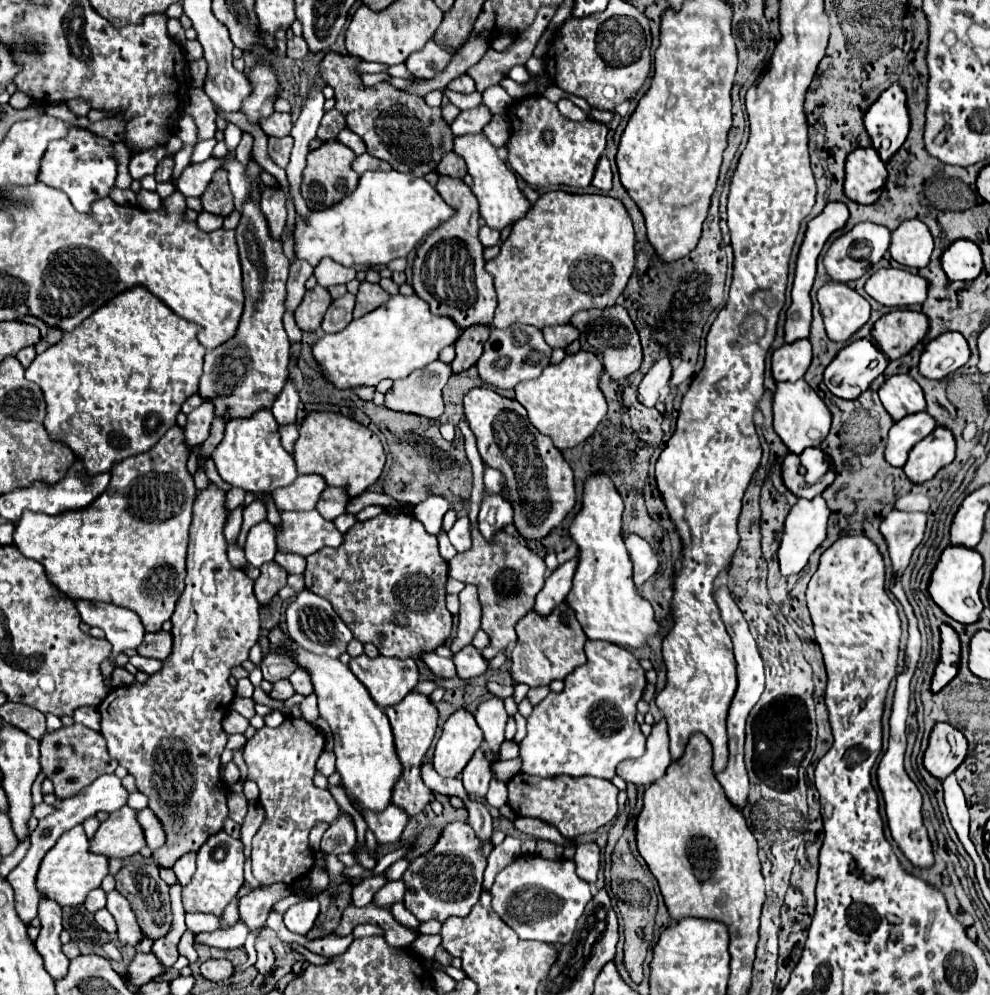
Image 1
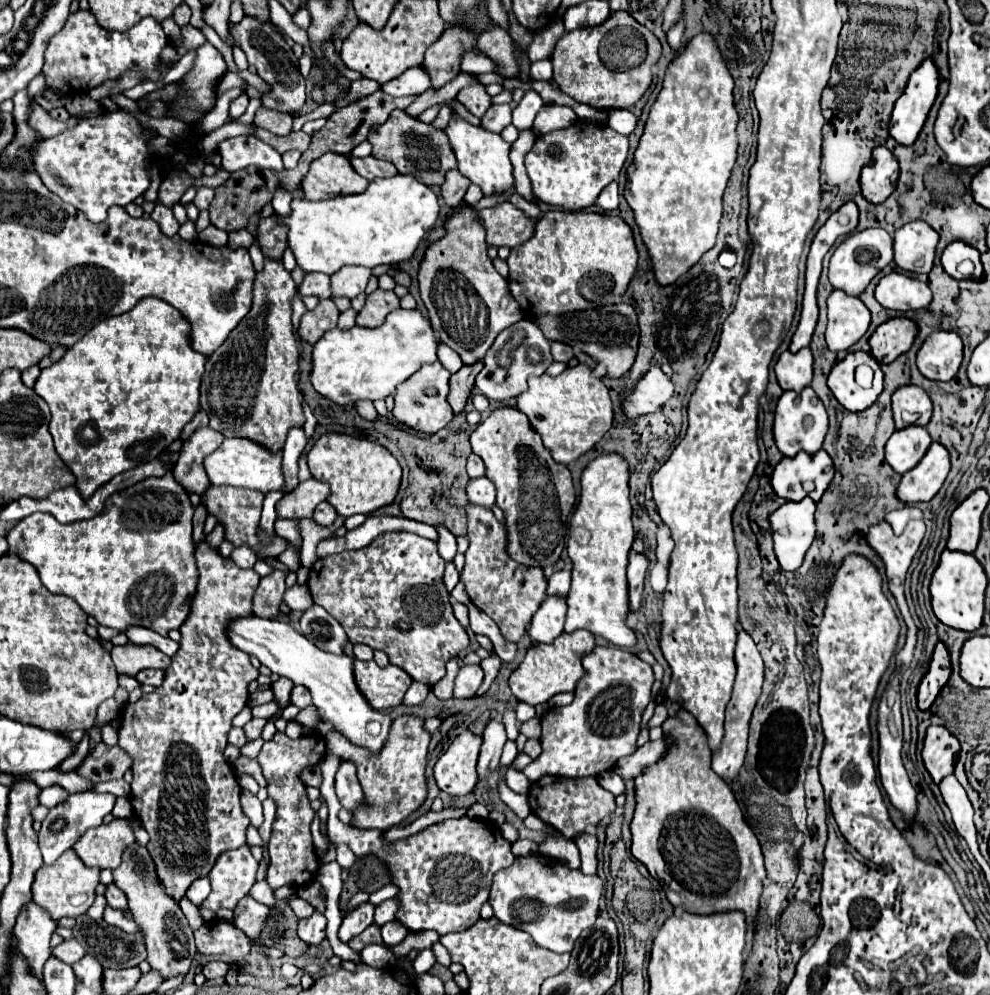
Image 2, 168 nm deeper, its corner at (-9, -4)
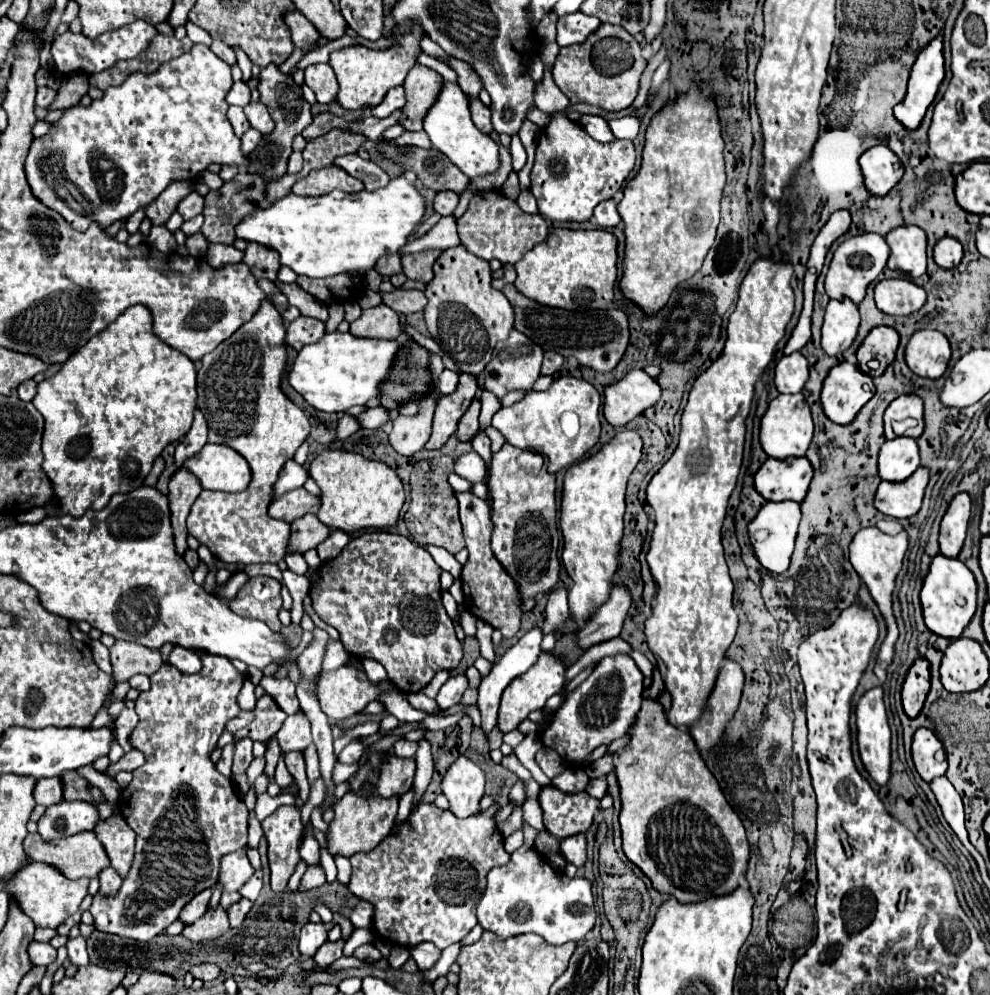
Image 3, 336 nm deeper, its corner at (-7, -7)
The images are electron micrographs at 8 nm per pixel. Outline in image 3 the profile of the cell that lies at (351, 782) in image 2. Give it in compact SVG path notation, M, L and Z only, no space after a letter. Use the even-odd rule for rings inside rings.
M349 743L341 753L339 753L339 763L343 763L343 765L353 765L353 763L357 763L359 759L361 759L361 755L363 755L363 751L365 751L365 747L361 745L361 743Z

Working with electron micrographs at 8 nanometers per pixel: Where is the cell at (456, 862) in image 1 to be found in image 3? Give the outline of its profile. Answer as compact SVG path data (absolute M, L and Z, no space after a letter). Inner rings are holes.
M423 803L419 805L415 811L409 813L409 817L391 829L391 833L369 853L357 853L351 857L351 865L353 865L353 875L351 875L351 881L349 881L349 891L369 903L375 905L375 915L373 915L373 929L377 931L377 935L387 941L387 943L393 943L393 945L401 945L401 947L415 947L423 941L431 941L435 943L439 949L445 949L453 943L459 943L475 925L477 925L477 903L485 891L485 885L487 885L487 873L497 867L497 865L507 865L509 863L509 853L503 849L503 835L501 831L497 829L495 821L493 821L493 815L495 815L495 805L489 807L487 811L483 813L477 813L477 815L471 815L469 819L457 819L449 809L439 809L435 807L433 803Z

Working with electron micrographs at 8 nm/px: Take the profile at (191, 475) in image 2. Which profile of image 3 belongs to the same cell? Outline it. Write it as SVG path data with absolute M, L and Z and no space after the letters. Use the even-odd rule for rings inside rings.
M181 467L177 473L173 473L173 479L169 481L171 523L173 523L175 547L177 547L179 555L183 555L183 551L187 549L185 519L187 519L189 509L201 491L203 491L201 483L197 483L197 479L193 479L193 475L189 475L189 471L185 471L185 467Z

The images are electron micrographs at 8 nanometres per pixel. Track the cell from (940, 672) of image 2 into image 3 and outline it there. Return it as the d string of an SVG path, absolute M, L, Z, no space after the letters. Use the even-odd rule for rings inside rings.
M919 657L913 667L909 669L907 677L905 677L905 683L903 683L903 693L901 693L901 699L903 699L903 709L909 717L917 717L923 703L925 703L925 697L931 689L931 671L929 671L929 661L925 657Z

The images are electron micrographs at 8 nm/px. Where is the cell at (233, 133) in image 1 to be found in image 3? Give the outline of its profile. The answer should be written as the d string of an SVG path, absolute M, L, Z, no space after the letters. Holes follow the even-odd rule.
M193 45L191 51L187 51L185 55L167 61L159 67L157 73L153 75L129 75L129 79L119 85L119 87L109 87L103 95L103 99L93 101L89 107L69 107L69 111L53 125L49 135L43 135L39 139L35 139L31 143L27 161L25 161L25 173L27 173L27 181L31 185L31 191L35 197L39 197L47 207L53 207L59 215L63 215L77 231L85 231L89 227L91 221L101 223L101 227L109 227L113 221L117 219L127 219L129 215L133 215L139 207L147 207L153 199L157 199L161 195L161 191L171 183L171 181L193 181L201 171L205 171L211 163L219 163L219 165L235 165L235 167L249 167L249 155L245 155L241 151L241 139L233 133L231 123L225 117L227 111L227 103L225 103L225 95L231 89L233 79L231 79L231 67L223 61L217 59L217 55L213 55L213 51L207 45Z

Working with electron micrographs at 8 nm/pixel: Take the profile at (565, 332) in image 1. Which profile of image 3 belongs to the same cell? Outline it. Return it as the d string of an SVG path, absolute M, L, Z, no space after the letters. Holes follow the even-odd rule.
M547 351L545 353L545 359L543 359L543 365L541 365L541 375L553 375L555 371L559 371L559 367L563 365L563 357L555 351Z

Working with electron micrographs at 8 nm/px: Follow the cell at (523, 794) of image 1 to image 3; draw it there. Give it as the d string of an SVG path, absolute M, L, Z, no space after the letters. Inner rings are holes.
M553 785L539 791L539 805L543 809L545 829L557 839L585 833L599 811L599 799L585 791L563 793Z

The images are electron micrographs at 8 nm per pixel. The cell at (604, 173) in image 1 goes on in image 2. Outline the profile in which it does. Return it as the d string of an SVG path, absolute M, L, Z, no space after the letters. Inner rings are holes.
M611 182L597 198L597 206L603 208L605 212L611 212L619 206L619 192L617 192L617 182Z

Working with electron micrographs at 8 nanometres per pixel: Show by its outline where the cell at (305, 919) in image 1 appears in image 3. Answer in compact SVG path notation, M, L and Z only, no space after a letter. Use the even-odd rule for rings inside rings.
M307 923L301 929L301 937L299 937L299 951L303 957L313 957L315 951L327 941L327 929L325 923Z

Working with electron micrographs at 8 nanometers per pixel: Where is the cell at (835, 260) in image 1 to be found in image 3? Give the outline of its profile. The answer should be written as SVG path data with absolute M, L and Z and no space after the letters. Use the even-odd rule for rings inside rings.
M861 233L847 241L843 241L829 265L829 273L825 279L825 291L831 299L841 299L843 295L849 297L853 303L861 303L867 291L867 285L877 279L877 275L885 269L889 257L889 247L885 243L885 237L873 235L873 233Z

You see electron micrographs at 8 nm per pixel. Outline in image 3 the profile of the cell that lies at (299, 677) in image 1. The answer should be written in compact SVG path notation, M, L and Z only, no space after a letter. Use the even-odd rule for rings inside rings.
M263 677L259 685L267 691L267 695L271 695L277 705L287 713L293 715L299 709L297 703L297 695L295 695L295 683L289 681L287 677L283 679L275 679L275 677Z

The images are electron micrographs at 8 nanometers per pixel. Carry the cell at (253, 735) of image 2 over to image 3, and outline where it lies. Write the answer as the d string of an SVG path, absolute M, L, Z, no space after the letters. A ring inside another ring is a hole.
M239 739L235 743L235 759L233 759L233 777L243 775L249 763L253 761L253 741L251 739Z

